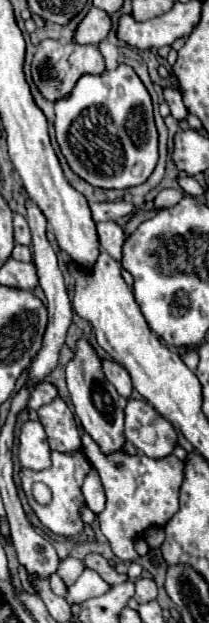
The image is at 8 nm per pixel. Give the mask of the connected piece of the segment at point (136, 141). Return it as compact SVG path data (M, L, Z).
M119 64L101 76L81 76L67 100L55 102L55 134L69 168L95 188L123 190L143 184L157 164L157 128L153 122L151 96L131 66Z

